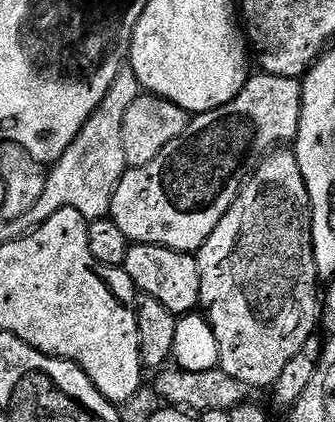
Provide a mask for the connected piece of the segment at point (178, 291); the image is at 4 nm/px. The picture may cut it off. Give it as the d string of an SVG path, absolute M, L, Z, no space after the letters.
M152 243L131 246L122 268L135 282L136 292L153 297L177 317L192 314L199 307L201 297L201 269L198 258L186 251L174 251Z

